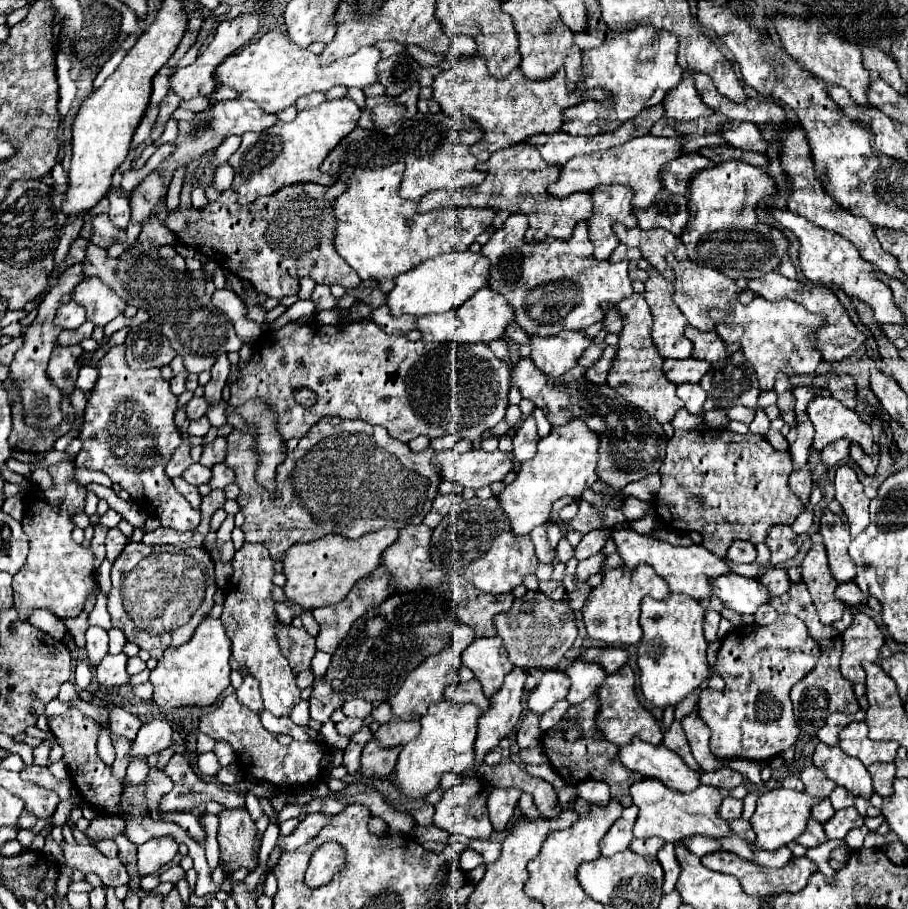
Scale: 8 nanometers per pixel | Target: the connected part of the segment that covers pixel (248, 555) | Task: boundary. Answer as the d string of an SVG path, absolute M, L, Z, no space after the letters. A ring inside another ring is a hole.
M243 543L243 547L235 551L231 565L233 575L229 581L229 593L225 597L221 619L227 635L231 635L233 641L233 657L261 683L265 709L271 711L275 717L285 717L299 701L299 687L295 683L295 673L281 653L275 637L275 627L279 621L275 613L275 601L271 597L271 591L275 587L271 581L275 575L273 559L267 547L263 547L261 543Z

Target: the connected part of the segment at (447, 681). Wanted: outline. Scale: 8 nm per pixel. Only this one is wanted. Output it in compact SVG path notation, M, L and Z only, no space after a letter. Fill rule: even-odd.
M457 623L457 625L455 625L455 631L451 633L449 641L445 643L445 647L443 647L439 653L429 655L419 667L415 667L413 673L407 677L403 691L399 689L399 693L397 693L393 699L389 699L391 709L393 709L393 715L397 715L399 719L411 719L413 713L421 715L421 713L425 713L425 711L429 709L431 703L443 701L443 699L445 699L443 689L445 689L447 685L451 685L453 681L457 681L457 669L459 669L459 665L461 665L461 653L465 651L465 647L467 647L473 639L475 639L473 629L467 627L467 625L463 625L463 623Z

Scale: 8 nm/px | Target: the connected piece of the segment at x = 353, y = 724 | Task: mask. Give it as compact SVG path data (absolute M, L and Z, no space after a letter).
M347 717L341 723L335 723L337 733L345 737L353 737L357 731L361 731L361 727L363 727L363 719L357 719L357 717Z

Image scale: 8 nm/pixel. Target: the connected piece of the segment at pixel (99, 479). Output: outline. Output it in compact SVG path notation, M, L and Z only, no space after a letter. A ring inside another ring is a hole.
M75 467L73 479L75 479L75 483L81 485L81 487L87 487L89 483L99 483L99 485L111 487L111 479L107 479L107 475L97 473L97 471L87 471L87 469L81 469L81 467Z

